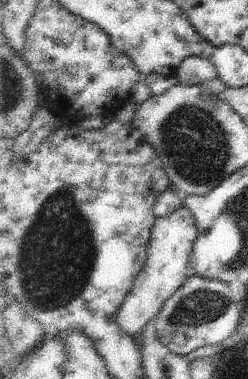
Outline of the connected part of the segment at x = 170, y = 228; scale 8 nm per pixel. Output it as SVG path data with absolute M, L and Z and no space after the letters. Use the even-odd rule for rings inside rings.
M186 205L180 206L172 215L159 219L150 240L148 263L118 314L118 321L132 337L143 332L146 324L158 317L166 302L188 281L190 257L200 234L195 213Z

